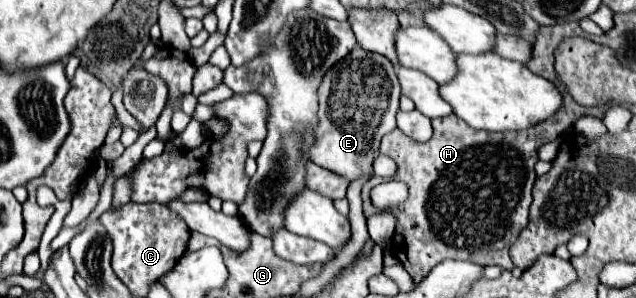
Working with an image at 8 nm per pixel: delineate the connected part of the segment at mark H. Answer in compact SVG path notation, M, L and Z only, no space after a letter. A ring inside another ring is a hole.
M576 21L554 27L540 27L540 35L536 35L534 57L528 63L528 69L554 81L564 95L562 109L536 127L516 133L488 133L472 129L468 123L450 115L444 119L432 119L434 135L426 143L408 139L400 129L394 129L382 137L380 153L390 155L398 163L394 179L408 185L408 199L394 209L398 217L394 243L398 245L398 253L404 253L396 257L412 275L412 279L424 279L430 269L444 259L464 259L512 269L508 249L518 233L528 225L528 207L532 203L532 187L536 181L534 165L538 163L538 149L544 143L560 137L580 117L594 115L602 119L604 115L604 109L600 107L584 109L578 105L572 95L568 95L566 87L558 81L552 53L556 45L570 35L585 35Z

